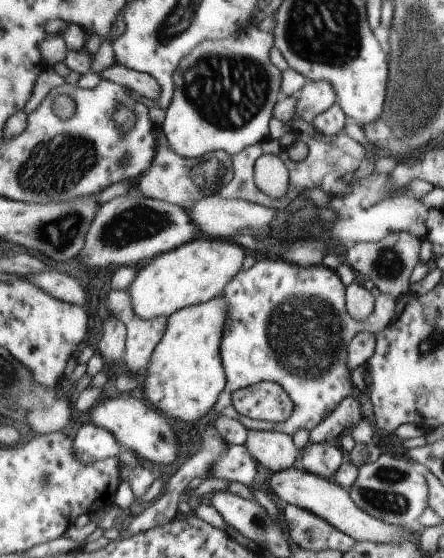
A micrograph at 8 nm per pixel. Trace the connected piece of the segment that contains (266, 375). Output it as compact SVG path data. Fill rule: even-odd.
M264 259L255 263L250 269L241 271L225 287L223 294L230 308L230 322L222 347L228 383L215 408L217 414L239 420L248 430L259 430L267 426L270 431L293 435L301 428L311 432L334 410L337 410L345 399L357 395L354 372L350 367L349 346L361 332L369 331L378 334L385 330L397 316L398 300L393 295L382 293L378 298L376 311L367 320L358 321L349 312L347 289L348 286L345 286L336 269L324 263L304 267L287 259ZM265 381L278 382L287 389L287 392L290 392L296 407L288 421L264 422L241 414L236 407L234 394L237 391Z

